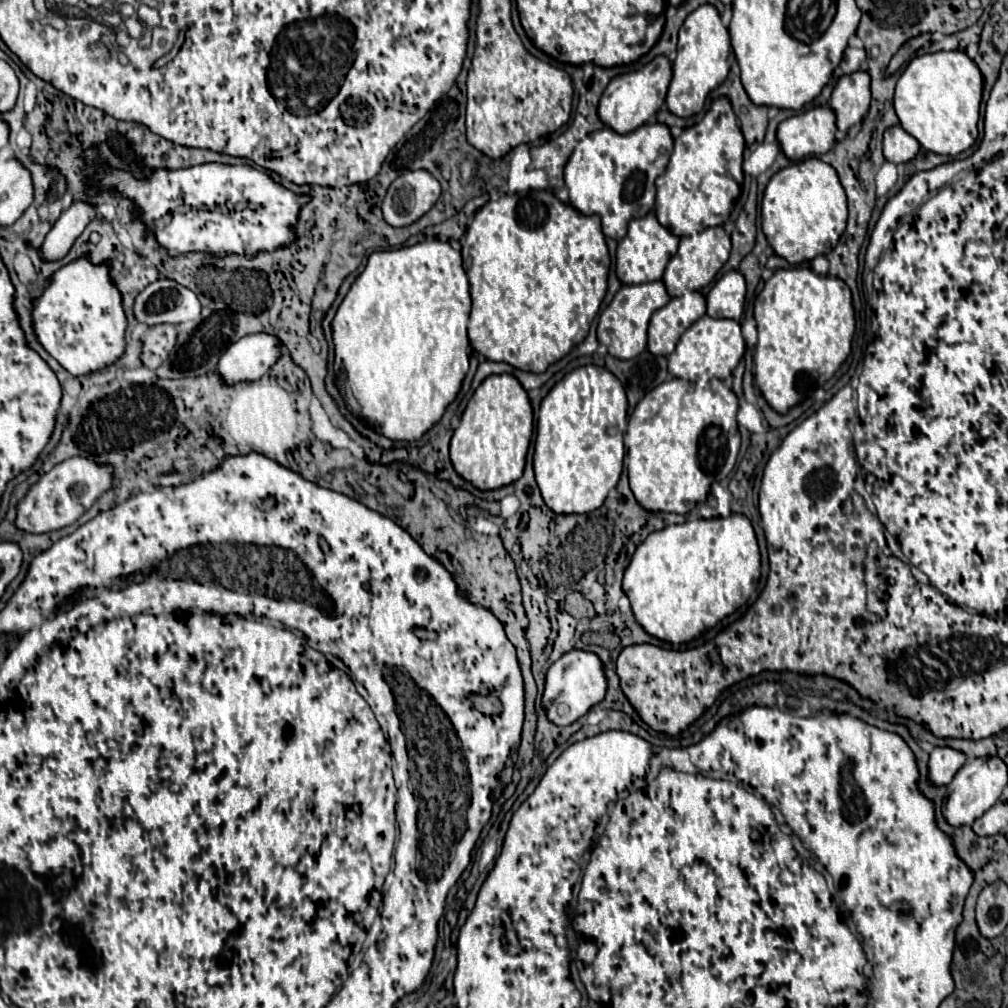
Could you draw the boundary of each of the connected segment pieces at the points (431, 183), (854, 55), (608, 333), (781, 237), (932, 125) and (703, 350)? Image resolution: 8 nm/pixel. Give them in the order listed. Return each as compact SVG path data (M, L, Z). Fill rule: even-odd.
M406 171L390 185L384 197L384 219L392 227L408 227L430 211L438 197L440 183L428 171Z
M848 47L848 49L844 51L842 63L840 63L842 75L850 75L850 73L854 73L854 71L862 71L862 69L864 69L864 63L866 63L866 53L864 53L864 49L852 49L852 47Z
M652 281L652 283L642 283L642 285L626 285L622 287L612 303L602 311L600 321L598 321L598 341L606 345L608 353L616 359L632 359L634 355L640 355L646 347L646 331L648 331L648 321L652 313L660 307L664 307L670 301L666 287L662 281Z
M810 157L780 169L768 183L762 199L762 231L776 255L792 265L830 253L846 229L846 193L834 167Z
M938 51L914 57L896 83L894 109L900 125L926 151L958 155L978 139L982 73L964 51Z
M704 315L690 329L682 333L674 353L668 357L668 373L678 379L696 379L702 371L706 371L710 377L724 381L738 365L742 355L744 355L744 337L740 331L740 323L732 319L712 319Z

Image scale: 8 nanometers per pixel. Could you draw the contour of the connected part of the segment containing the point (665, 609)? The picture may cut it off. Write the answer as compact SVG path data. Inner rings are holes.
M730 515L726 519L694 519L650 533L646 541L638 545L630 565L626 567L622 589L632 603L632 613L638 625L648 635L672 645L684 645L698 639L700 635L716 627L716 623L740 609L754 591L758 577L760 551L754 529L744 515Z

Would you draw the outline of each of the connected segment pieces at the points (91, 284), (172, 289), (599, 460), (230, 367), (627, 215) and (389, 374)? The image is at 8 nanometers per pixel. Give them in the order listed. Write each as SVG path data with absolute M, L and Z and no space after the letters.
M82 257L56 271L50 287L34 301L32 317L42 347L72 375L104 369L124 351L126 315L122 311L122 297L110 279L108 265L92 265Z
M164 277L150 283L142 293L138 293L138 299L134 301L134 319L146 325L178 325L198 319L198 315L198 297L190 289Z
M596 365L572 371L544 397L536 421L534 473L544 503L556 515L582 515L600 509L608 491L616 487L624 465L622 437L626 431L626 407L628 403L622 383L608 369Z
M266 333L246 335L224 351L214 373L226 385L258 381L282 353L284 347L278 343L276 337Z
M646 123L628 135L618 135L612 129L590 133L578 143L564 169L570 205L582 215L598 215L606 237L616 241L622 239L632 219L644 217L652 211L656 197L654 181L666 169L670 151L672 135L662 123Z
M426 239L412 247L402 247L402 249L392 249L392 251L376 251L368 257L364 271L352 283L348 295L340 303L340 307L334 315L334 321L332 321L334 373L346 375L352 395L356 397L356 401L362 409L362 415L378 427L380 435L384 435L392 441L416 441L416 439L424 437L442 419L446 407L456 399L456 395L462 387L464 375L468 373L468 361L470 361L470 343L468 343L468 335L466 335L468 315L470 315L470 285L468 285L466 271L462 267L462 255L460 255L460 251L452 249L448 243L442 243L438 239Z

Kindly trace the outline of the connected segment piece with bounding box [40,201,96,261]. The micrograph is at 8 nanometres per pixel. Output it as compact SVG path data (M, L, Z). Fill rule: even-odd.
M82 201L72 203L66 211L62 211L60 219L54 223L50 233L46 235L40 257L44 261L60 261L74 245L74 241L82 235L84 227L94 219L96 209Z

